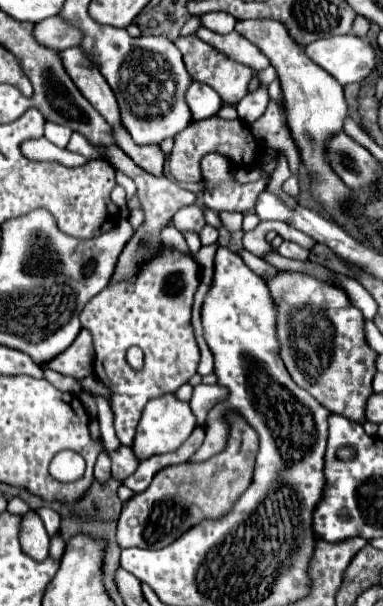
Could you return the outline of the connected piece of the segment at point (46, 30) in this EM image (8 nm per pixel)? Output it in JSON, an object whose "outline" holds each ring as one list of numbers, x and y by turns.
{"outline":[[60,16,54,18,44,18,42,22,34,24,34,38,38,38,36,42,52,48,52,50,66,50,70,46,78,46,80,42,80,34,66,26,66,22,60,20]]}

